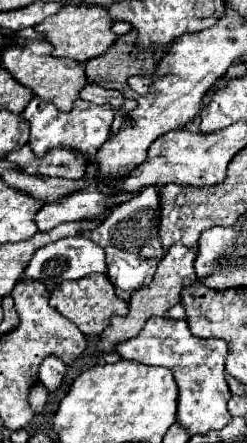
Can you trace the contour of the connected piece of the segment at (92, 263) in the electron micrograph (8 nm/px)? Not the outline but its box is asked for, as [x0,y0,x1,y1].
[22,236,106,290]

